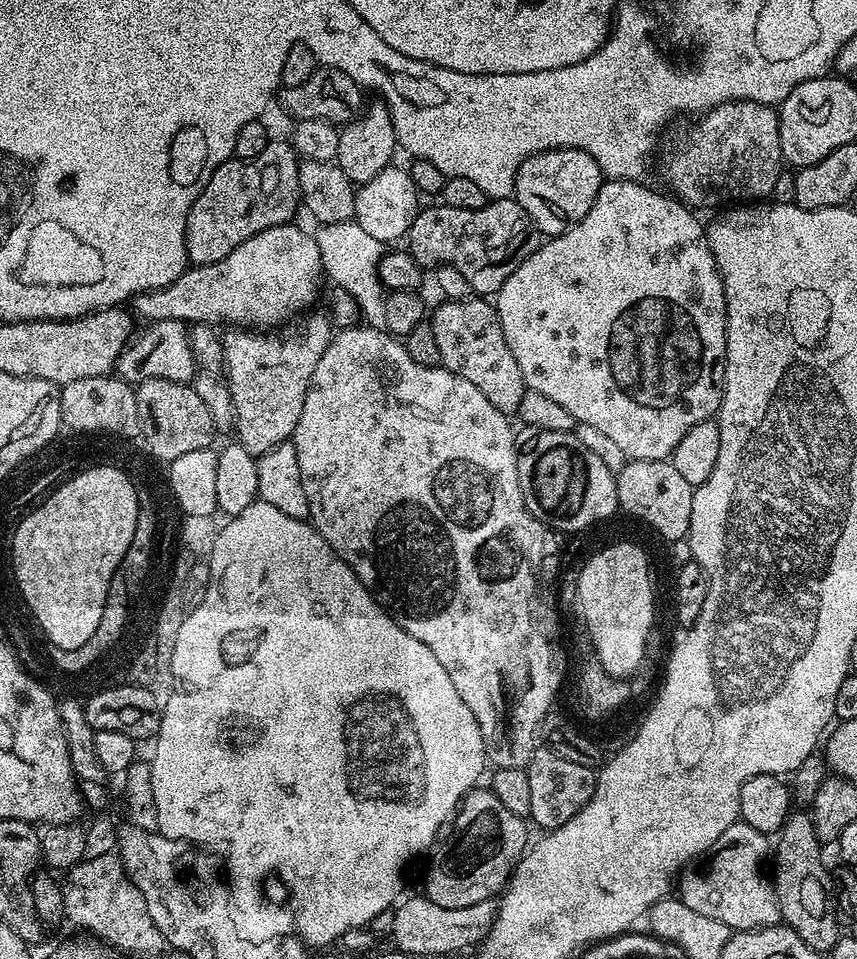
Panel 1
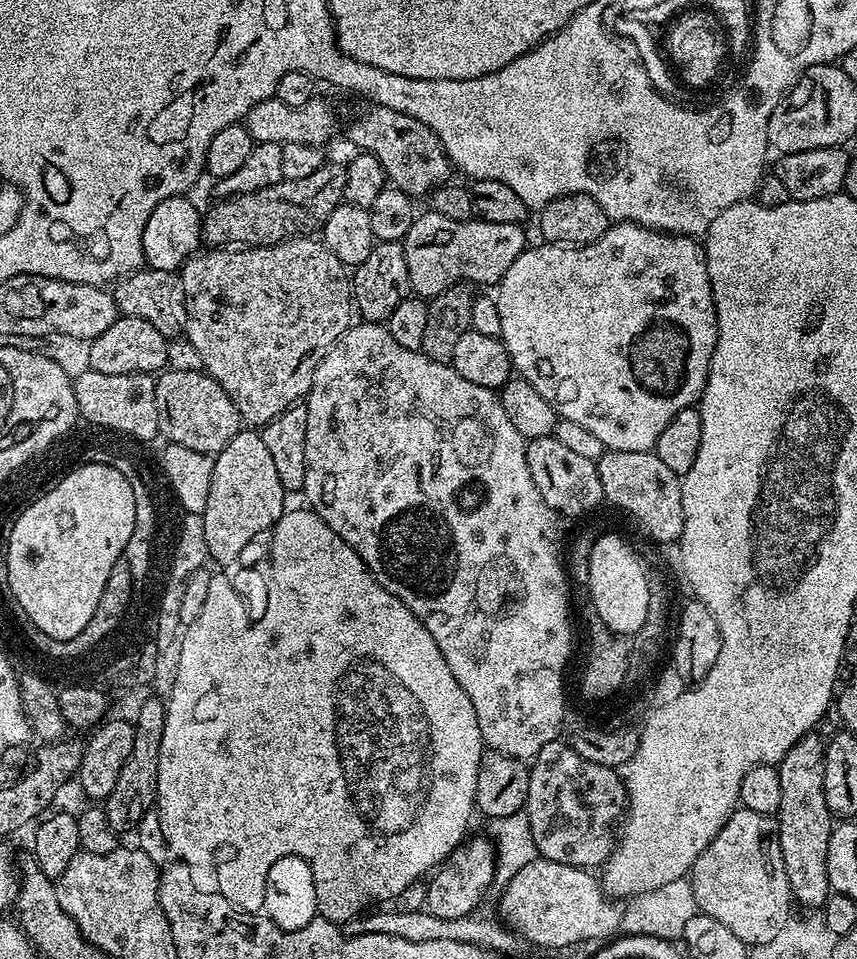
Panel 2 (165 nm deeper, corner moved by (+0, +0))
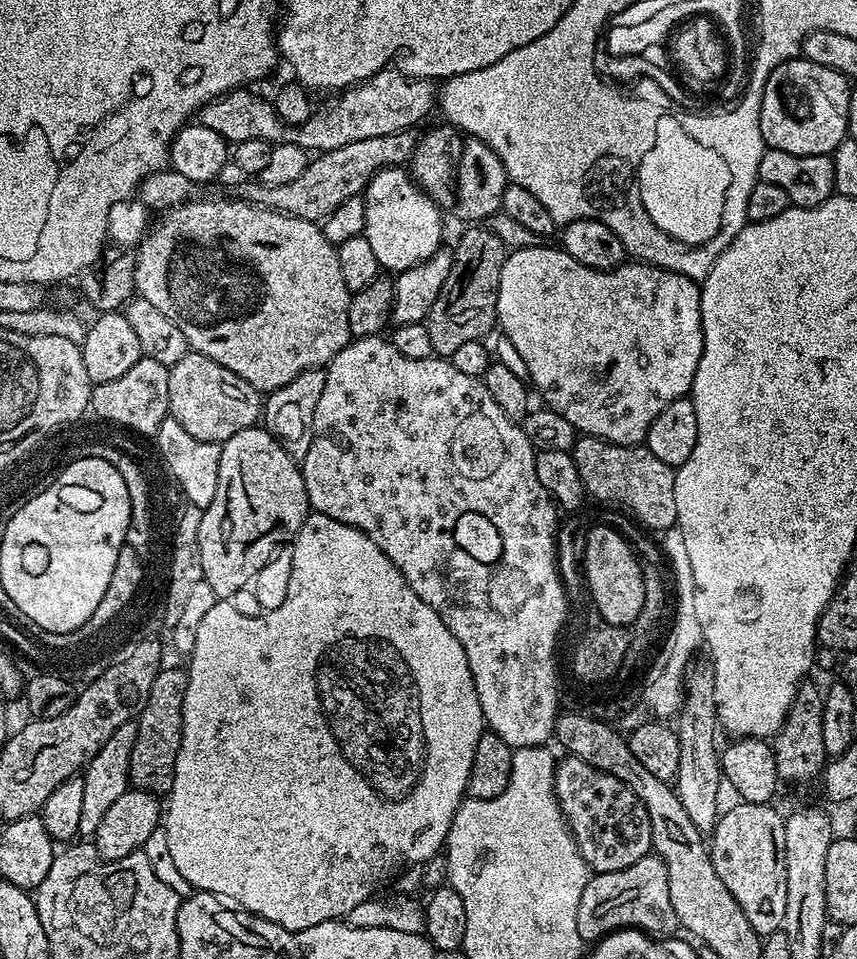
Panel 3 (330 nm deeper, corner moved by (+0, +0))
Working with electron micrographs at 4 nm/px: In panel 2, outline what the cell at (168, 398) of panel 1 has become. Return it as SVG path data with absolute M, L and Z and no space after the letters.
M168 368L161 371L156 376L155 395L159 397L166 439L172 444L186 446L186 450L215 454L242 431L242 421L220 389L220 384L203 370L195 372Z

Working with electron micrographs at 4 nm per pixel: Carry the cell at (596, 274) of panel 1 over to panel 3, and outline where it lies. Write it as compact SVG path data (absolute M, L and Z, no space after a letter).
M556 246L509 251L504 257L502 278L498 282L496 318L499 331L508 336L510 342L514 342L514 350L518 350L518 354L522 354L523 360L526 361L526 370L530 370L531 387L535 391L537 388L544 395L543 403L558 414L562 414L562 418L566 418L566 422L570 422L570 426L574 426L577 433L597 436L612 444L643 445L647 441L648 431L654 418L658 418L658 414L662 414L662 410L666 410L670 402L685 399L691 393L694 374L702 358L704 335L702 334L702 310L700 309L700 284L691 280L689 276L643 262L625 262L619 268L605 270L586 266L570 258L570 254L566 254Z

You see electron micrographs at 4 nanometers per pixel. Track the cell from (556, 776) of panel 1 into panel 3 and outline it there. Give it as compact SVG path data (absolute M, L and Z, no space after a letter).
M565 755L556 762L554 790L564 821L593 873L634 866L652 852L650 814L646 814L646 806L642 806L634 790L618 778L582 762L582 758Z

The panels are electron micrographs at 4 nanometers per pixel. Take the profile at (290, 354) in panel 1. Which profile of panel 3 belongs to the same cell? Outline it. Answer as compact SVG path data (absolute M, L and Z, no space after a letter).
M197 198L186 204L178 204L163 213L160 224L153 223L138 247L135 249L136 266L133 270L133 285L135 291L146 302L150 302L170 322L176 323L178 330L186 334L189 349L200 352L206 358L226 366L226 370L234 370L238 378L246 378L250 386L254 386L262 394L267 394L286 386L290 378L298 378L311 368L324 368L350 342L347 326L347 308L350 293L346 282L342 282L342 266L338 266L337 245L330 243L324 237L323 227L315 220L303 220L287 216L281 212L272 212L258 204L250 204L247 200L203 200Z

